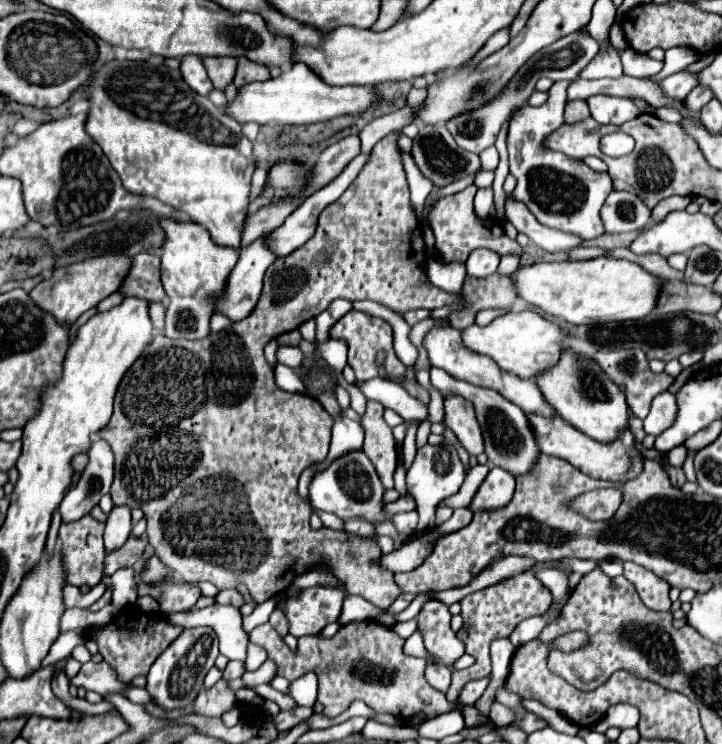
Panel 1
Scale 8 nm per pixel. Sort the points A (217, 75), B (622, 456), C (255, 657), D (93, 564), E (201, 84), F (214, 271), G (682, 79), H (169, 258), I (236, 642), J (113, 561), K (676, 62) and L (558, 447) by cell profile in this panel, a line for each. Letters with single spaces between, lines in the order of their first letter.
A
B L
C
D
E
F H
G
I
J
K

